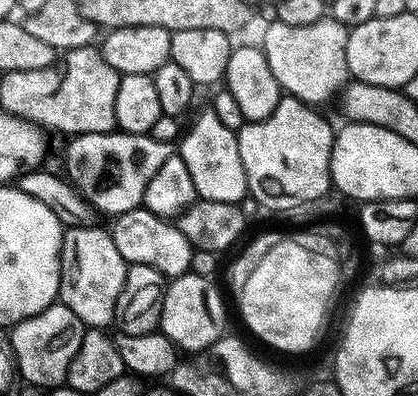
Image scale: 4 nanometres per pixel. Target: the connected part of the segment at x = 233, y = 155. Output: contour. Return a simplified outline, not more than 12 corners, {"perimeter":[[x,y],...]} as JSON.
{"perimeter":[[205,110],[180,137],[200,199],[249,196],[237,133]]}

